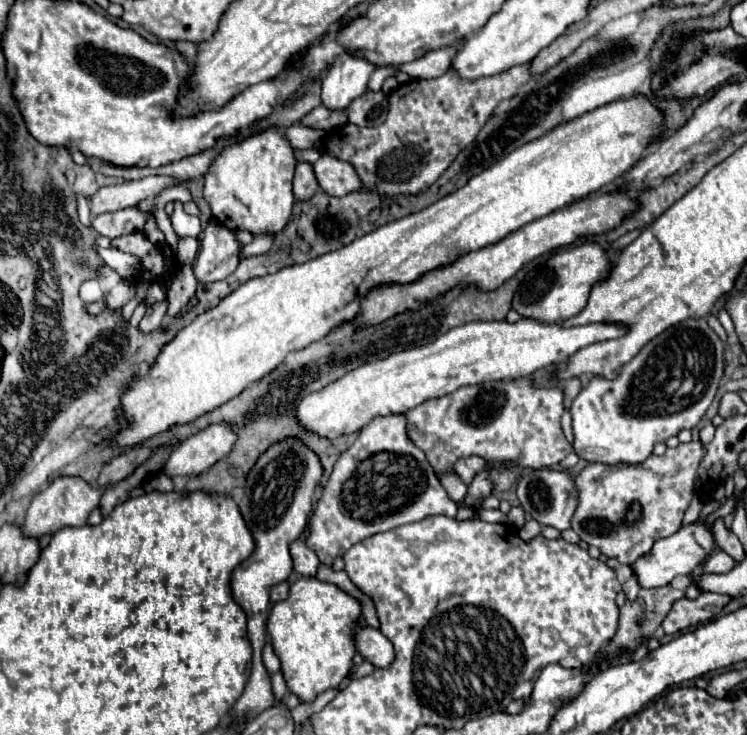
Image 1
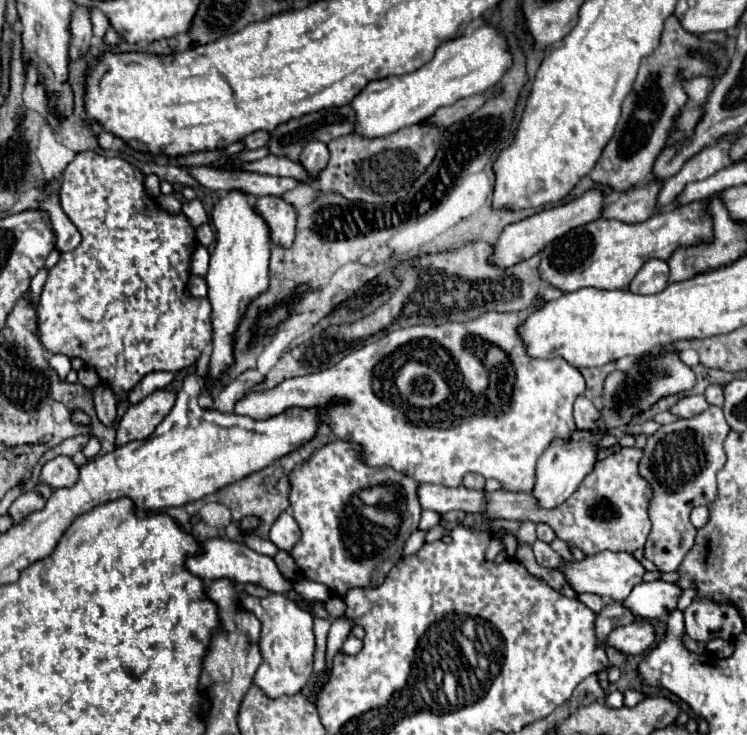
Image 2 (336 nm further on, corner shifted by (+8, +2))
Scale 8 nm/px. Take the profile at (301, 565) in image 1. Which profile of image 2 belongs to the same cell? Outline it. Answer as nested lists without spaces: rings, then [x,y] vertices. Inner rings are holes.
[[[282,513],[270,529],[270,541],[282,551],[290,551],[298,539],[300,539],[298,523],[290,513]]]

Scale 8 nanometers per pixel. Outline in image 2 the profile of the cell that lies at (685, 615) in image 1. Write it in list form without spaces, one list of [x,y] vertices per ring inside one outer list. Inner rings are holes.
[[[634,619],[626,627],[612,629],[606,645],[612,649],[618,649],[624,655],[642,655],[650,645],[654,643],[654,627],[650,621]]]

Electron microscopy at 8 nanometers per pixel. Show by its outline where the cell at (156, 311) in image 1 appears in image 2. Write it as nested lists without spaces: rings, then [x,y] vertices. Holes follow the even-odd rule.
[[[100,383],[98,389],[94,391],[94,409],[96,409],[98,419],[106,427],[116,423],[116,397],[108,385]]]

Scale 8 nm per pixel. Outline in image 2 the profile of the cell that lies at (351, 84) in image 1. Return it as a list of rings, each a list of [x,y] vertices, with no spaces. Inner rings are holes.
[[[310,141],[304,147],[298,163],[304,165],[308,175],[316,177],[324,169],[324,165],[328,165],[328,147],[324,143],[320,143],[320,141]]]

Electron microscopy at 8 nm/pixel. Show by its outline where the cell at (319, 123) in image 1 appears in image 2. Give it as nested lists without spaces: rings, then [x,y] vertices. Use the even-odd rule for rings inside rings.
[[[256,131],[256,133],[250,133],[248,137],[244,137],[242,139],[242,143],[244,143],[244,149],[260,149],[260,147],[264,147],[266,143],[268,143],[268,133],[266,131]]]

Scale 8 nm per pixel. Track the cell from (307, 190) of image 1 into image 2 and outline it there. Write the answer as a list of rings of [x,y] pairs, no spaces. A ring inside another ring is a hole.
[[[258,197],[256,211],[264,217],[270,229],[270,241],[280,247],[290,247],[296,229],[294,207],[280,197]]]

